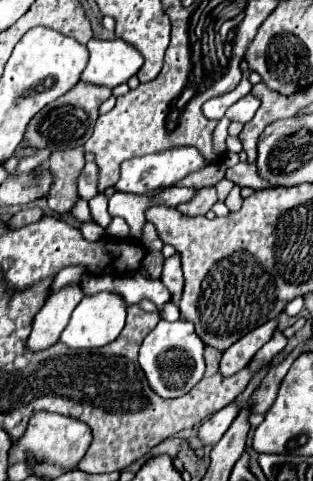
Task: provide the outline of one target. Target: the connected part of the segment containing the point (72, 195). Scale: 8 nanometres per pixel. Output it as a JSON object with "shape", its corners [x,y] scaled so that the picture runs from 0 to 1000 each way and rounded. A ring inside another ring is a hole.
{"shape":[[[236,306],[211,314],[179,314],[160,322],[153,339],[173,364],[173,380],[147,405],[153,430],[179,443],[217,443],[249,414],[243,364],[256,364],[268,347],[268,310]]]}

